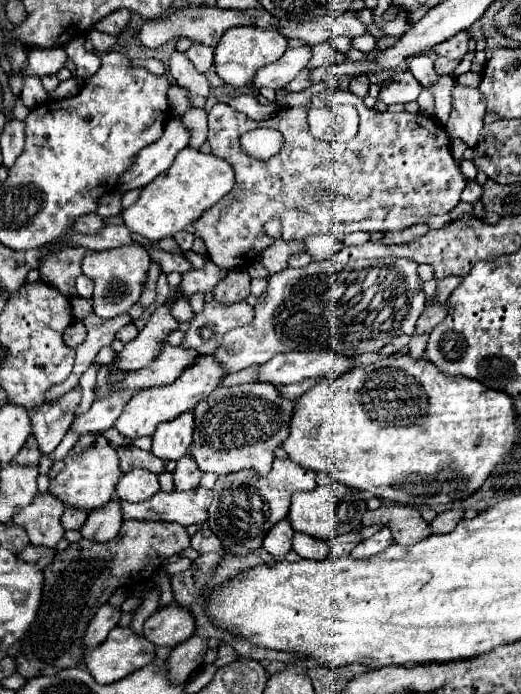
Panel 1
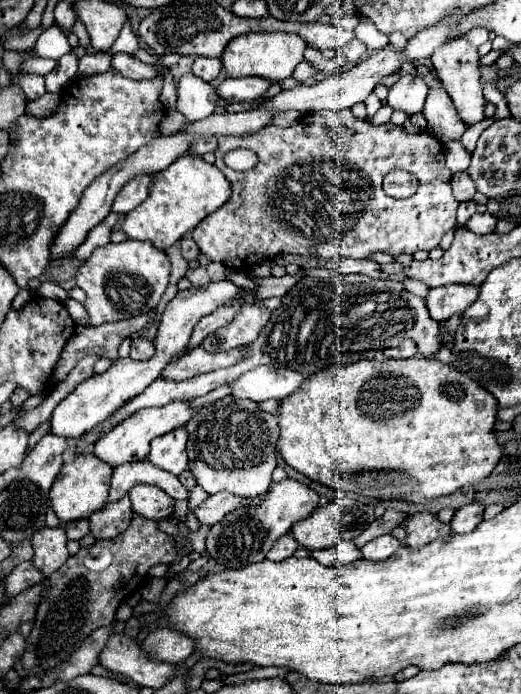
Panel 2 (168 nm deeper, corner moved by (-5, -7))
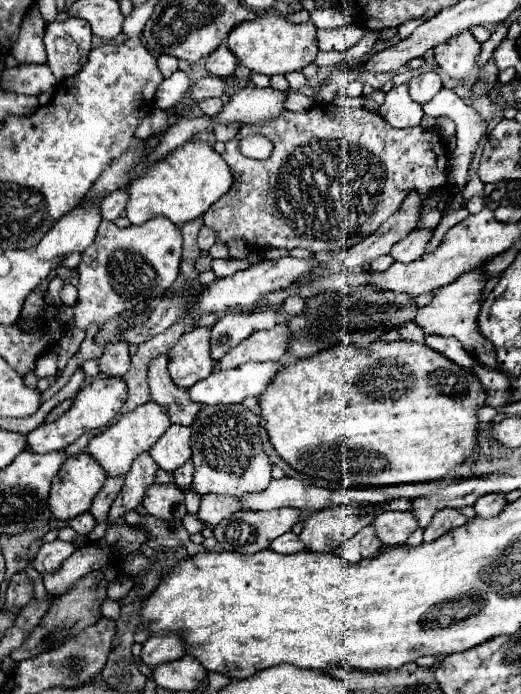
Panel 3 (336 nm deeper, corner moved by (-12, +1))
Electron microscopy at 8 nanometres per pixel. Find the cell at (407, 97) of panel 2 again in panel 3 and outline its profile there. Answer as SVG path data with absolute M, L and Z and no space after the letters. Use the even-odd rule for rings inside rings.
M426 72L410 80L410 96L418 104L430 102L436 96L436 92L440 92L440 88L442 88L442 80L436 72Z

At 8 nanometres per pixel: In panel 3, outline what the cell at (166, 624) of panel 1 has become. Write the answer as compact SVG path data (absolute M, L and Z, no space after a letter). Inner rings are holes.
M168 634L168 636L152 636L144 642L142 646L142 662L154 670L154 666L166 664L166 662L174 662L178 658L182 658L184 652L184 644L182 638L178 634Z

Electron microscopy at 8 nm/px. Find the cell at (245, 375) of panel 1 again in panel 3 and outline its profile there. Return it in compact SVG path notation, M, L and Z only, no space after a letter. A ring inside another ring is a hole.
M158 356L148 366L152 402L162 404L164 410L168 410L172 424L190 426L192 420L196 418L200 406L196 402L190 402L188 390L174 386L174 382L170 380L170 374L166 370L166 362L168 362L166 356Z

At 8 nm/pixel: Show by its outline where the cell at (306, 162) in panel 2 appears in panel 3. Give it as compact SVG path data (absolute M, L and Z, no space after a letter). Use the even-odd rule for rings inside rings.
M318 104L302 112L284 110L272 124L240 128L240 132L226 142L222 158L230 166L234 184L212 208L208 208L204 224L218 234L218 242L242 238L254 248L306 248L314 254L352 248L362 238L374 234L378 226L400 208L408 190L418 190L426 200L428 194L446 188L448 182L448 150L436 130L424 130L422 126L398 130L376 112L342 108L338 104ZM250 134L266 136L274 144L270 158L252 160L238 154L238 142Z

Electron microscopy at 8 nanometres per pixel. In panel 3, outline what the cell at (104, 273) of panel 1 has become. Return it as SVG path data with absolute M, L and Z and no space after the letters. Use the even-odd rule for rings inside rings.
M154 216L146 224L118 228L114 222L100 222L96 238L90 248L82 252L82 262L78 266L78 300L74 304L74 324L78 328L88 328L90 324L102 326L112 316L136 306L138 302L152 296L164 294L176 280L182 262L182 234L176 224L172 224L166 216Z

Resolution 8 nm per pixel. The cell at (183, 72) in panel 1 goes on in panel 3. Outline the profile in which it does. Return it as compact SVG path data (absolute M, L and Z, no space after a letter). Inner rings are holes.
M208 98L208 100L202 100L198 104L198 108L206 114L206 116L216 116L216 112L220 112L220 108L224 108L224 102L220 98Z

